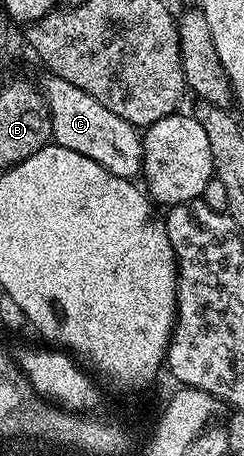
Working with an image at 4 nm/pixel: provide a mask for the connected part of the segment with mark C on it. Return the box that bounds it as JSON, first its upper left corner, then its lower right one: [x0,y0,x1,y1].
[40,74,144,180]

